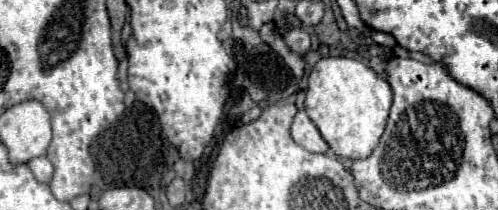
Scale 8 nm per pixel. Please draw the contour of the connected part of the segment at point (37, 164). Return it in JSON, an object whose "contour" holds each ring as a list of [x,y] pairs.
{"contour":[[[40,156],[40,158],[32,158],[28,162],[28,168],[32,170],[32,174],[36,176],[38,182],[50,182],[52,178],[52,164],[46,156]]]}

